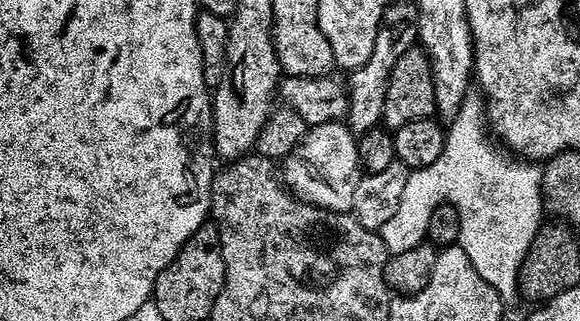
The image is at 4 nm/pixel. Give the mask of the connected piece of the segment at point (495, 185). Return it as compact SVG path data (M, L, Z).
M458 117L448 124L445 148L439 155L439 161L427 165L425 175L416 175L410 170L409 176L413 179L413 183L417 183L417 191L421 191L421 179L429 179L429 175L441 175L441 183L433 183L433 187L437 187L437 191L449 191L449 195L453 195L453 202L450 205L459 213L461 222L459 246L467 253L471 265L475 265L479 277L483 277L487 285L495 288L502 300L509 301L512 295L518 294L517 278L521 272L521 262L525 259L526 250L537 235L538 229L543 226L541 173L532 162L522 161L502 150L491 138L484 122L464 123L463 120L464 118Z

